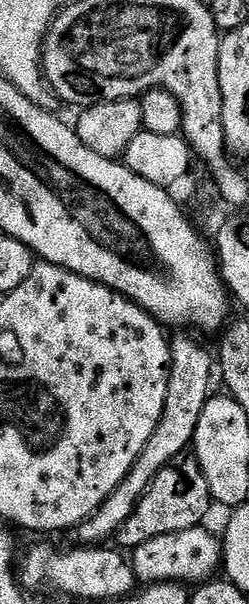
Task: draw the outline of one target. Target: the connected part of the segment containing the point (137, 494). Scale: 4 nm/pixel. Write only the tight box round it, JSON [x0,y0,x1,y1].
[72,332,216,544]

